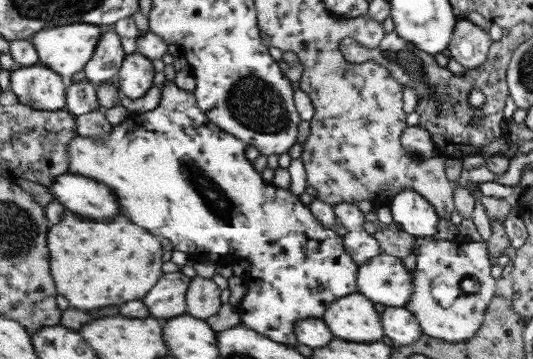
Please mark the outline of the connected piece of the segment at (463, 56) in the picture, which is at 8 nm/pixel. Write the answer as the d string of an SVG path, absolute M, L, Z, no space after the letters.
M466 18L459 19L455 26L449 56L465 69L473 69L488 60L488 31Z

